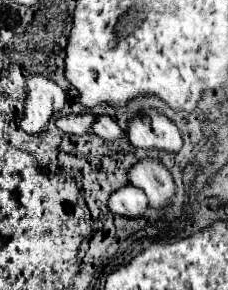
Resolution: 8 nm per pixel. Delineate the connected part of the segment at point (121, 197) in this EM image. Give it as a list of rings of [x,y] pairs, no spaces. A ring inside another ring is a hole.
[[[135,186],[119,188],[109,198],[109,210],[125,218],[141,218],[147,212],[147,196]]]

